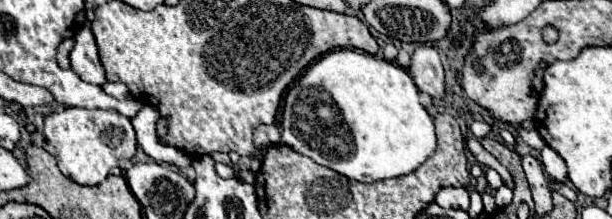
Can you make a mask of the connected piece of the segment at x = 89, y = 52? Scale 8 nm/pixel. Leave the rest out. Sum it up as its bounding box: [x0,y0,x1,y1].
[70,24,108,86]

